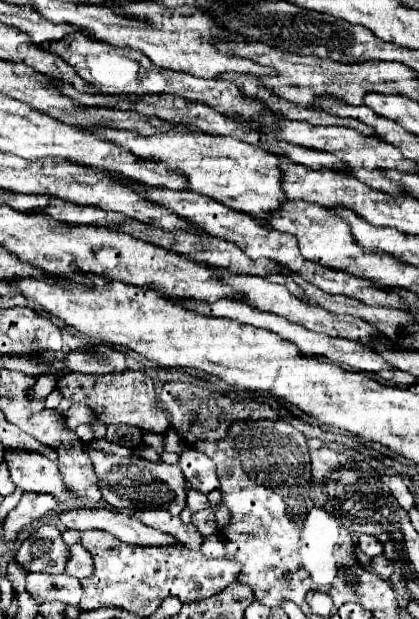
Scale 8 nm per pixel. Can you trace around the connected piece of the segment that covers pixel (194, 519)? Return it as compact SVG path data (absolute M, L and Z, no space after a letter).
M205 508L205 510L199 510L191 516L191 524L203 534L203 536L211 536L211 534L217 534L218 527L215 524L215 518L213 518L213 510L211 508Z

